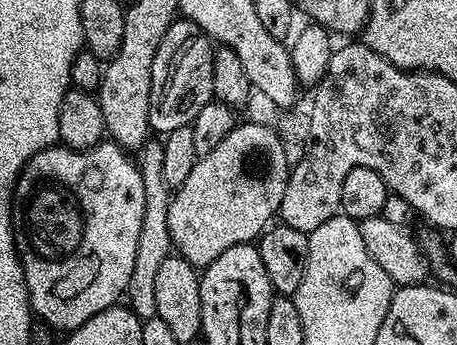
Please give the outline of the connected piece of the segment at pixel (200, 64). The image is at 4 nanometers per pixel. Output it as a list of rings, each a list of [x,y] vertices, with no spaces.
[[[177,20],[166,32],[166,36],[162,36],[162,44],[158,44],[158,52],[154,56],[148,113],[149,123],[160,122],[161,135],[174,132],[174,128],[191,126],[198,112],[202,112],[202,108],[206,108],[206,104],[213,101],[213,53],[212,39],[193,22]]]

